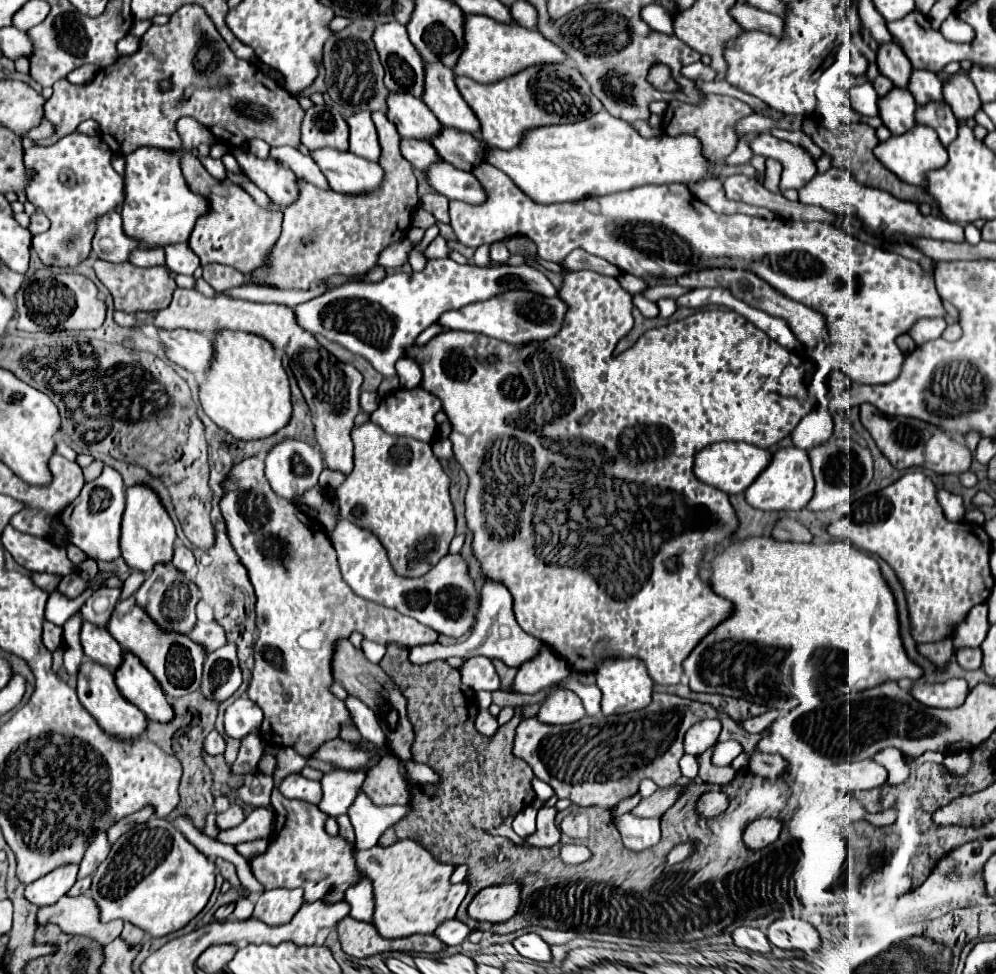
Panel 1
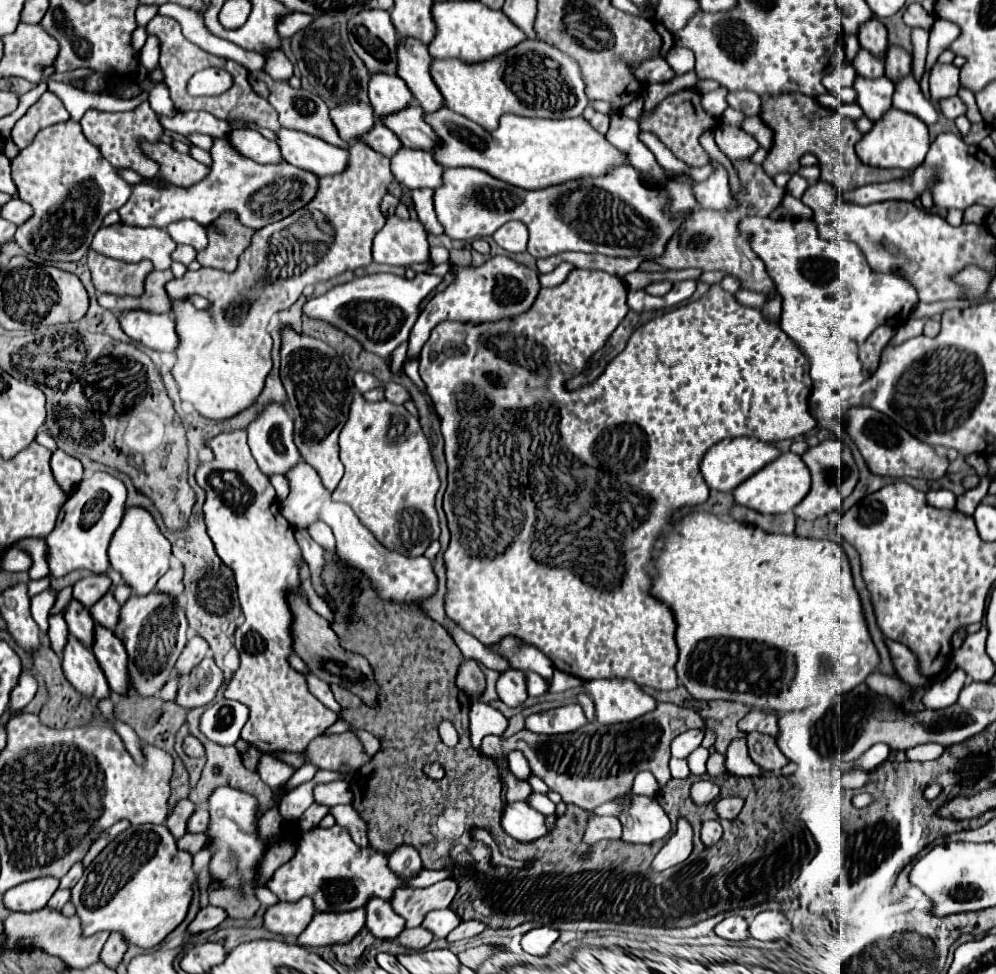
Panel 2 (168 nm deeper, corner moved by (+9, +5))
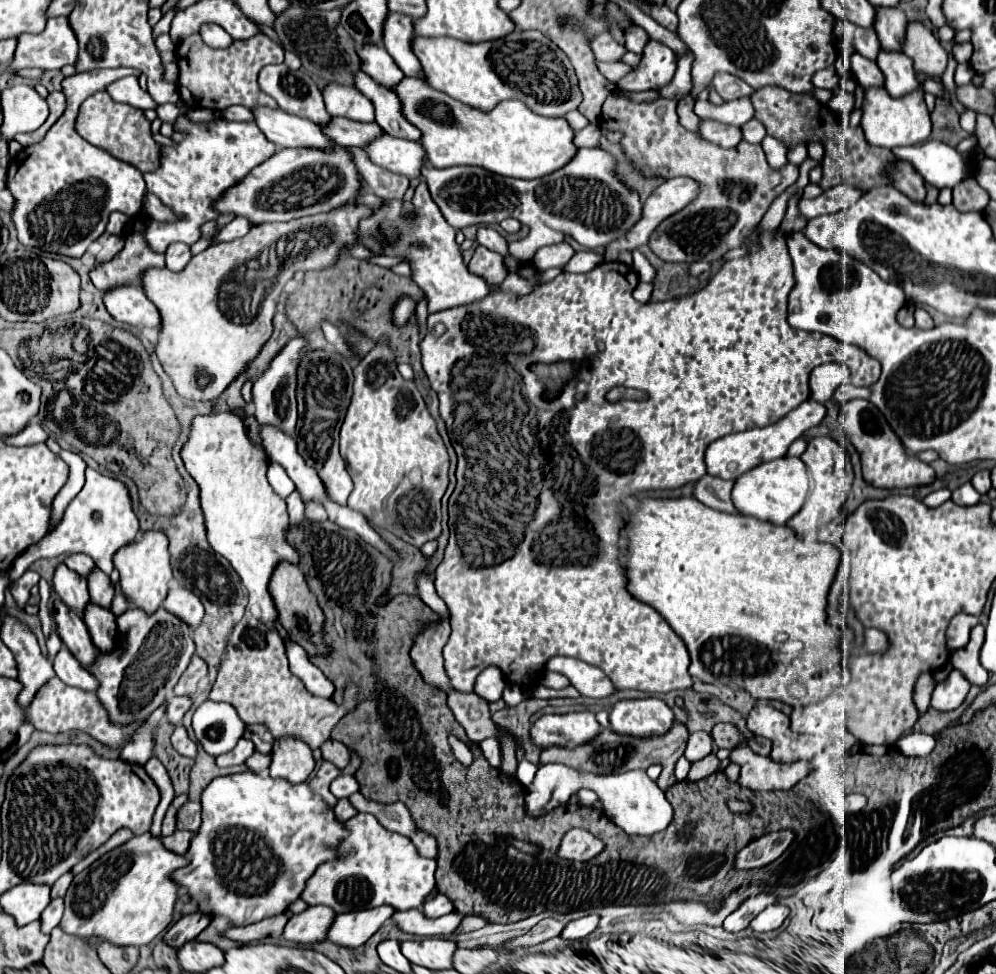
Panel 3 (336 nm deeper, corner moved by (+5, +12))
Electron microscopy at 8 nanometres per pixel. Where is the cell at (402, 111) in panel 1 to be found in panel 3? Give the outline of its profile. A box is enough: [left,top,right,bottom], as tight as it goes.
[357,44,403,88]

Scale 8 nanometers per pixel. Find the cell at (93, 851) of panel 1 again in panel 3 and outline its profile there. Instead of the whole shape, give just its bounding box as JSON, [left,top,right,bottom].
[51,872,73,898]

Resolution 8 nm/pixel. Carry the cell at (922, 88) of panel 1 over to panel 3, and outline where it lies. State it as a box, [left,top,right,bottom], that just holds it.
[875,8,907,50]

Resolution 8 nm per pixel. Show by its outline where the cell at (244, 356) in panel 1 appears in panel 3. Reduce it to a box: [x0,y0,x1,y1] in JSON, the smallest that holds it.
[141,200,371,400]

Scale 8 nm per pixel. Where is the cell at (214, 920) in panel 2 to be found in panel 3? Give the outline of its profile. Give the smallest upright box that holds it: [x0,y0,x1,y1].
[163,912,211,948]

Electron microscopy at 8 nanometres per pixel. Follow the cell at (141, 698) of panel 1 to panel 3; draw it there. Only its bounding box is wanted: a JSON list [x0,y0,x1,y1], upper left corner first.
[83,602,117,650]

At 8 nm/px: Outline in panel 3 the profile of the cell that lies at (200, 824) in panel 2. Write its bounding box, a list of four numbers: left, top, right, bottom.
[177,802,201,832]

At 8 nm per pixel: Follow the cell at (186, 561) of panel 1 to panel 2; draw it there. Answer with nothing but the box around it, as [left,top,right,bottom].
[157,565,183,595]

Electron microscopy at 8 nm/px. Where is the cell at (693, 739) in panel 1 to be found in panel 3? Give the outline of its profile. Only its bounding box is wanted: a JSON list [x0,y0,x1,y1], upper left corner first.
[685,732,713,762]

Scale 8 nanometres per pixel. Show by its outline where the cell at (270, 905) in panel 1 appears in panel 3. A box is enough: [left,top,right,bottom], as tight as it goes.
[283,906,335,946]

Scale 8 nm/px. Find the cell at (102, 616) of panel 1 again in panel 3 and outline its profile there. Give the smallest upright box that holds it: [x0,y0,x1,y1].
[65,554,95,576]

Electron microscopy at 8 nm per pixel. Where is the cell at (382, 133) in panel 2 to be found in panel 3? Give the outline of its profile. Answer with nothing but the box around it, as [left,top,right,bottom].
[321,118,383,148]

